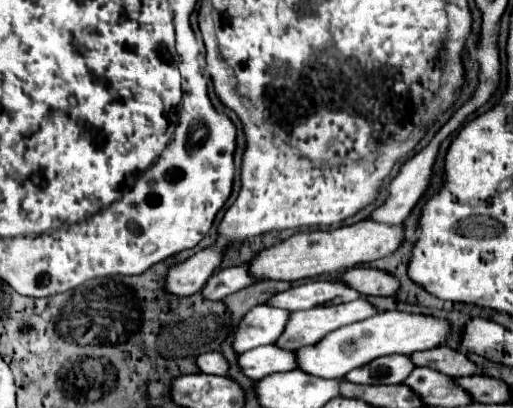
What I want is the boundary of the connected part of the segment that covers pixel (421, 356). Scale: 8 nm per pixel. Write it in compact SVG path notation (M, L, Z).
M436 347L428 351L418 351L410 355L412 361L418 367L432 367L440 373L454 375L454 377L466 377L466 375L478 375L480 367L472 363L466 353L454 351L450 347Z

